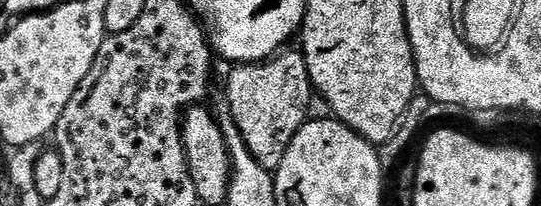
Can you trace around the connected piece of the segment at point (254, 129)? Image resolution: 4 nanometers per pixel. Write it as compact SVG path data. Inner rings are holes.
M280 52L278 55L254 63L239 63L227 77L227 103L231 107L230 118L234 120L241 131L249 151L261 167L272 171L281 167L281 159L285 159L285 151L289 151L289 143L301 131L301 127L307 124L307 112L309 111L309 99L313 96L311 76L307 73L307 60L302 52Z

